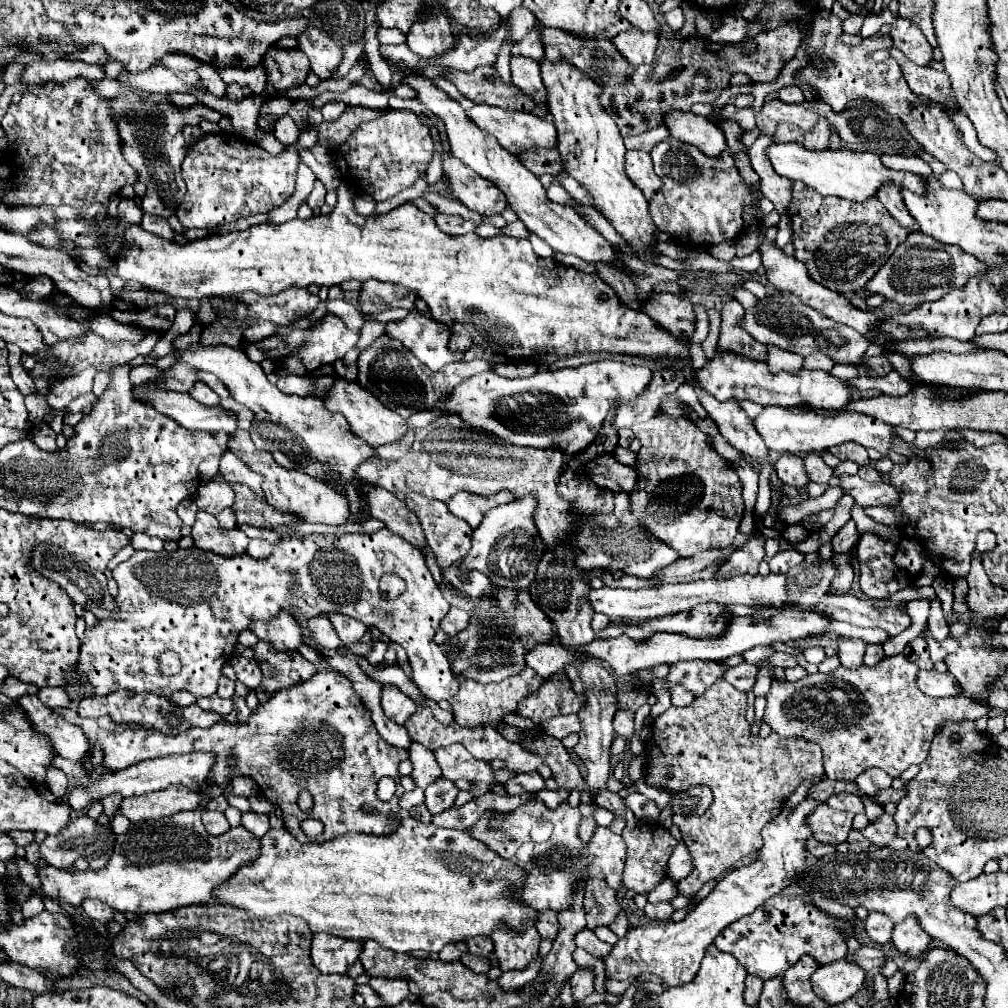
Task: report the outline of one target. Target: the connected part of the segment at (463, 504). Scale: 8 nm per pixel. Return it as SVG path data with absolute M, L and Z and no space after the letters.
M505 490L497 492L495 496L487 496L487 498L475 496L469 492L459 492L447 502L447 508L455 516L461 516L461 520L465 520L475 530L481 524L487 510L491 510L493 506L499 506L499 504L509 504L511 500L515 500L513 494L509 494Z

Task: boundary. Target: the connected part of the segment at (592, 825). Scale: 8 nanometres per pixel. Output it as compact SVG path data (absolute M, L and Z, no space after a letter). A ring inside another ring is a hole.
M589 816L589 818L583 818L581 824L579 824L579 832L581 832L581 840L591 840L593 838L593 832L597 828L597 822Z

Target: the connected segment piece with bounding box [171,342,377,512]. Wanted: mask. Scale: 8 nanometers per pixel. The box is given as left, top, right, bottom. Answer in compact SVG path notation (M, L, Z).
M201 342L191 344L187 350L171 350L175 356L179 356L179 362L191 364L193 368L205 370L215 374L233 394L233 398L255 412L257 422L273 422L279 424L285 430L285 438L255 438L251 434L253 444L259 450L267 450L273 454L275 462L285 468L303 470L309 476L321 476L321 472L333 472L335 476L341 476L343 484L339 494L345 494L349 500L349 508L353 512L367 512L365 504L365 488L369 482L361 480L355 474L357 464L363 464L365 460L373 460L377 456L375 448L365 444L359 436L353 434L349 428L349 422L341 414L331 414L321 398L301 398L301 396L287 396L277 386L273 386L263 368L247 358L247 354L241 348L229 348L229 346L203 346Z

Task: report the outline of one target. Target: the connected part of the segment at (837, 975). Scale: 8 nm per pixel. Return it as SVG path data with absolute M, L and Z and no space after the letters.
M837 960L817 968L811 976L813 992L827 1004L839 1004L863 988L865 972L851 960Z

